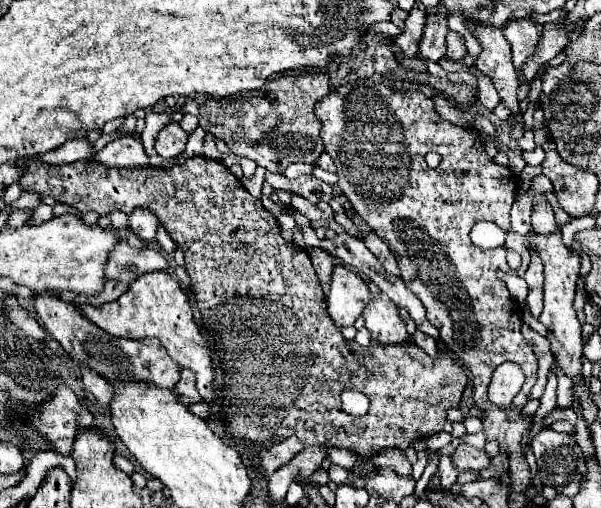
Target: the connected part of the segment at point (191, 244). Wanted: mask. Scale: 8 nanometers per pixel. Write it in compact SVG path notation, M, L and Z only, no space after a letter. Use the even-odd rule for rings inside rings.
M204 155L200 157L190 157L186 159L184 163L180 165L174 165L170 169L158 169L158 167L136 167L136 169L116 169L116 167L104 167L102 163L96 163L94 159L84 159L84 161L76 161L76 163L68 163L68 165L48 165L44 163L40 157L32 157L32 159L24 159L22 161L24 165L24 175L18 179L18 185L22 191L32 191L32 193L38 193L38 195L50 195L54 197L58 203L66 203L66 205L72 205L76 207L80 213L88 213L88 211L96 211L100 213L102 217L108 215L110 209L120 209L124 213L132 211L132 207L144 207L148 211L152 211L158 221L166 227L168 235L172 237L172 241L184 251L186 255L186 271L192 279L192 295L196 299L196 305L200 309L200 315L202 315L202 335L208 339L210 343L210 357L214 361L214 367L216 367L216 381L214 381L214 389L216 389L216 407L214 407L214 415L216 415L216 421L220 421L220 429L226 437L232 437L232 439L240 439L240 441L252 441L256 445L270 445L270 439L272 437L290 437L290 435L296 435L304 447L310 447L310 445L324 445L324 391L328 391L328 447L346 447L350 451L354 451L356 455L362 455L362 457L372 457L384 449L408 449L410 443L414 443L416 439L426 439L426 437L432 437L436 433L440 433L444 429L444 423L446 423L446 411L450 407L458 407L460 405L460 397L468 385L468 371L466 367L460 367L454 363L452 357L448 357L446 353L440 353L438 349L438 355L436 359L426 355L416 343L398 343L398 345L386 345L386 347L380 347L380 343L370 343L368 347L360 347L356 341L346 341L340 333L340 329L334 325L332 317L328 315L326 311L326 305L324 305L324 295L322 295L322 287L318 283L318 277L316 277L316 271L310 263L310 257L308 253L294 245L294 243L288 243L282 239L280 235L280 227L276 223L276 217L272 213L268 213L260 199L252 197L244 187L242 183L230 173L230 169L226 169L220 161L214 161L214 159L208 159ZM344 389L358 389L362 391L368 399L370 399L370 411L364 415L364 417L352 417L352 415L346 415L340 407L340 393Z

